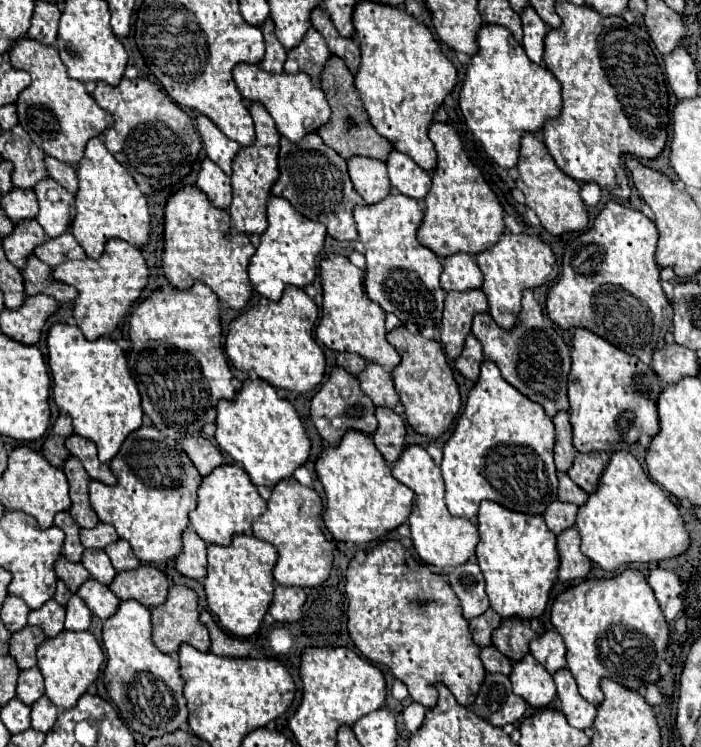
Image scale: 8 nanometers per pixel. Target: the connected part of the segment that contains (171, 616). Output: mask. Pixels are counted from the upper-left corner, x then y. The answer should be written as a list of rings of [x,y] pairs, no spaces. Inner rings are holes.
[[[174,585],[168,589],[168,597],[164,605],[158,605],[156,609],[150,609],[152,613],[152,641],[158,645],[162,653],[176,653],[180,643],[188,643],[196,647],[198,651],[208,651],[210,639],[208,629],[198,621],[198,599],[196,593],[184,585]]]

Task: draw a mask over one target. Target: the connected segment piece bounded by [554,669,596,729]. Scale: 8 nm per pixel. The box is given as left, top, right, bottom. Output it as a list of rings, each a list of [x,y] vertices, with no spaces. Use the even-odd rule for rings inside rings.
[[[558,669],[554,673],[554,683],[560,697],[560,711],[566,715],[568,723],[576,729],[590,729],[596,717],[596,705],[586,701],[576,687],[576,681],[568,669]]]

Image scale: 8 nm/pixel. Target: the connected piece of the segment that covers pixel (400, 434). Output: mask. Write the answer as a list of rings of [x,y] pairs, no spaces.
[[[376,407],[376,419],[378,419],[378,429],[376,433],[372,433],[372,441],[376,449],[384,455],[386,463],[394,463],[404,447],[406,425],[400,419],[400,415],[388,407]]]

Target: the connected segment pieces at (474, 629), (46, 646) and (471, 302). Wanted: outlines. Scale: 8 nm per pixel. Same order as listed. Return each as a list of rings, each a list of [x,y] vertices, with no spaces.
[[[488,609],[486,613],[482,613],[480,617],[468,621],[470,623],[470,633],[472,633],[472,639],[478,647],[486,647],[486,645],[492,645],[490,641],[490,633],[500,625],[500,615],[494,613],[492,609]]]
[[[62,631],[52,639],[44,639],[40,649],[36,651],[38,657],[38,669],[42,671],[44,685],[46,685],[46,697],[60,709],[70,709],[76,705],[78,697],[86,693],[86,689],[96,681],[100,665],[104,661],[104,651],[96,637],[88,631],[82,633],[68,633]]]
[[[482,289],[472,291],[452,291],[446,293],[444,313],[442,313],[442,327],[440,327],[440,341],[448,357],[458,357],[462,351],[464,339],[470,333],[472,317],[480,311],[488,309],[486,295]]]

